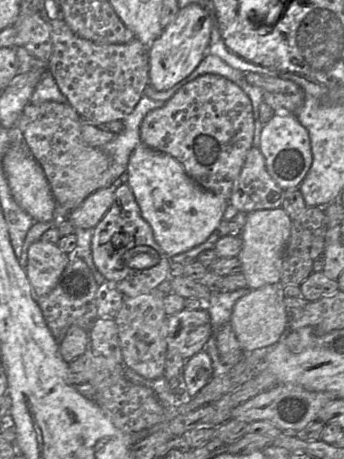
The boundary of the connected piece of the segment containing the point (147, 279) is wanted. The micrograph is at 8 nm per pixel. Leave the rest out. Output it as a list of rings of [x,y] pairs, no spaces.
[[[127,184],[115,189],[111,207],[94,227],[91,251],[95,268],[105,280],[113,282],[124,297],[148,293],[169,279],[169,256],[155,241],[152,228],[142,217]]]

